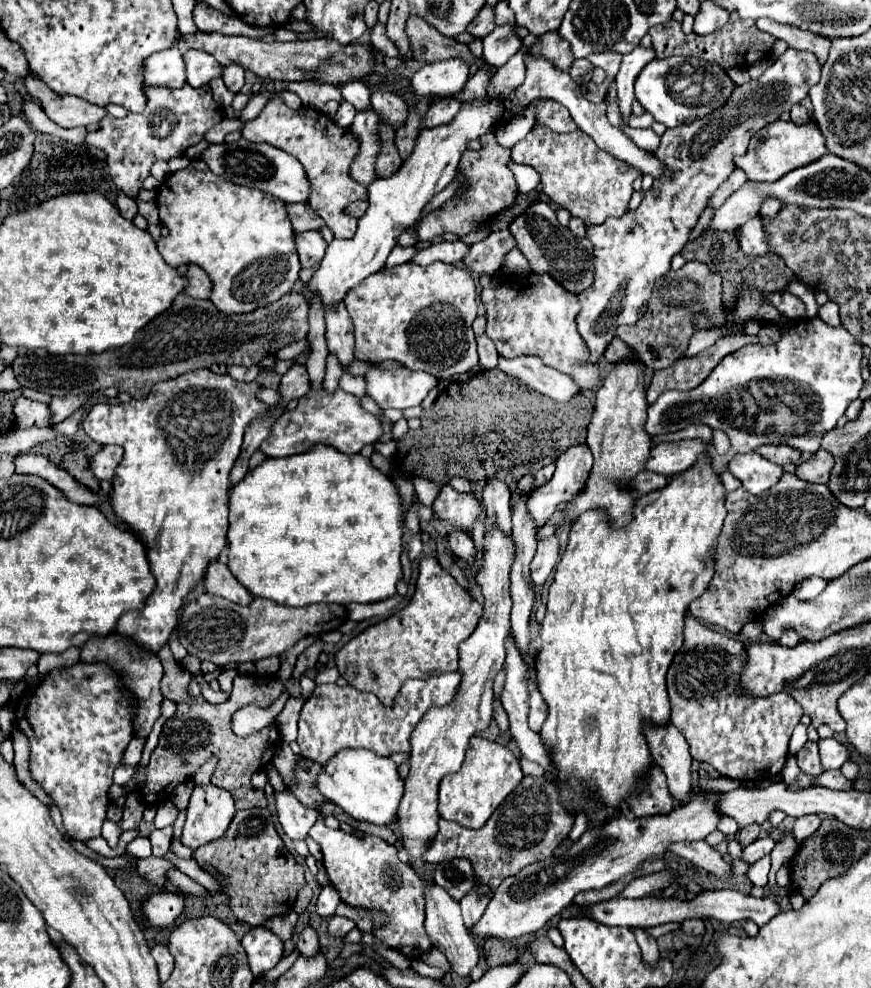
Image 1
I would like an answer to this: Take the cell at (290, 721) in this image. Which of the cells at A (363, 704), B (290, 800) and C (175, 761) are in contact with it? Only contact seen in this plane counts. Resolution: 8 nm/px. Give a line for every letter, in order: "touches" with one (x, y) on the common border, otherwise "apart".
A: touches (298, 720)
B: apart
C: touches (278, 730)

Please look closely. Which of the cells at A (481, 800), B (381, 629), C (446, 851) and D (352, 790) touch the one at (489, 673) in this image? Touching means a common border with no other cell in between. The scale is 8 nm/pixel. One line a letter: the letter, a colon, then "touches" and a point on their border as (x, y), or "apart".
A: touches (450, 773)
B: touches (467, 638)
C: touches (429, 841)
D: touches (400, 799)

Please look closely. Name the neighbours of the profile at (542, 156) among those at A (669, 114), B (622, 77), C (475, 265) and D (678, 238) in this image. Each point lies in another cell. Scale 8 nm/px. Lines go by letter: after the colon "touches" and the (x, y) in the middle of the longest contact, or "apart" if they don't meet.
A: apart
B: apart
C: apart
D: touches (609, 218)

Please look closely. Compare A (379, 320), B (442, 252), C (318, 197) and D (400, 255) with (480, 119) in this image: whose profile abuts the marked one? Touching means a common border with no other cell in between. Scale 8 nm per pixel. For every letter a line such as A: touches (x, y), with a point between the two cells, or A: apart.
A: touches (362, 281)
B: apart
C: touches (351, 236)
D: touches (389, 254)

